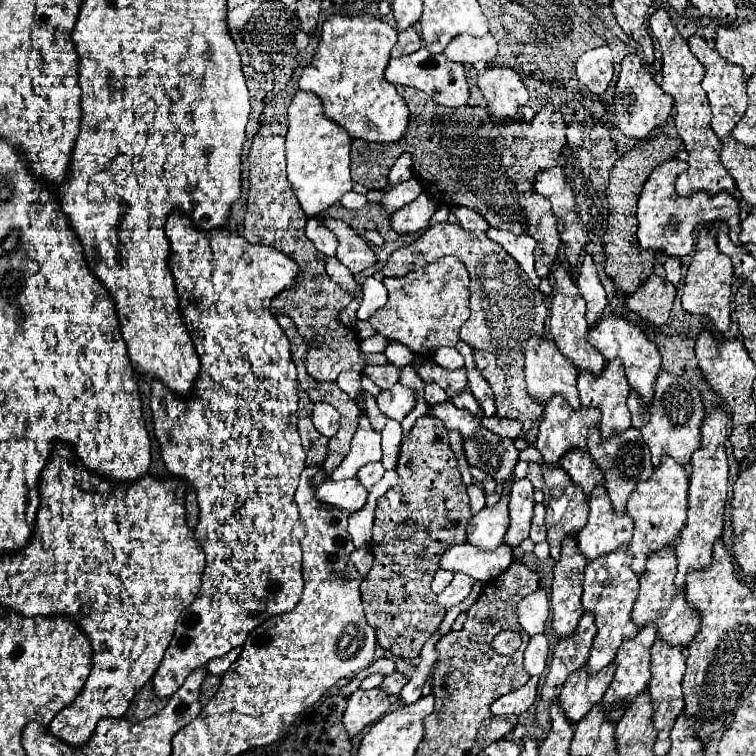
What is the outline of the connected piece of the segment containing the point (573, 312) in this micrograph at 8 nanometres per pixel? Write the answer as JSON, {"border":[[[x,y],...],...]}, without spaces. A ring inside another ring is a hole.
{"border":[[[558,258],[554,260],[554,266],[552,266],[552,274],[554,274],[554,294],[550,298],[550,334],[556,342],[556,346],[560,348],[560,352],[572,360],[572,364],[578,368],[578,370],[590,370],[594,374],[602,372],[602,366],[604,366],[604,356],[594,348],[590,346],[590,342],[586,340],[588,336],[588,322],[584,318],[586,314],[586,304],[584,304],[584,298],[582,294],[578,292],[578,286],[574,282],[574,278],[570,276],[570,270],[566,264],[562,264]]]}

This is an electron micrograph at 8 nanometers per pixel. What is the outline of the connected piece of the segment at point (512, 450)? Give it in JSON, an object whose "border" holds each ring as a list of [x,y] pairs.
{"border":[[[478,426],[474,434],[464,440],[464,452],[470,466],[478,466],[490,474],[496,482],[510,480],[518,462],[518,450],[512,438],[498,436],[484,426]]]}

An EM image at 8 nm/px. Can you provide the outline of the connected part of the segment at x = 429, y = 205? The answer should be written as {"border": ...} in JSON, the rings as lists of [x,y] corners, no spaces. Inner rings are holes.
{"border":[[[422,192],[414,202],[406,204],[404,208],[400,208],[398,212],[392,214],[392,228],[398,234],[414,234],[420,232],[424,228],[428,228],[428,222],[432,218],[432,214],[436,212],[436,202]]]}

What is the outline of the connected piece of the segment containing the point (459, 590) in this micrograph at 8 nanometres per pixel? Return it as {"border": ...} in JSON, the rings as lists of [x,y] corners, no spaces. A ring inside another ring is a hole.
{"border":[[[456,572],[454,574],[454,580],[444,588],[444,592],[438,594],[438,604],[442,608],[450,608],[450,606],[462,602],[470,594],[472,584],[474,584],[474,578],[470,578],[468,574]]]}

